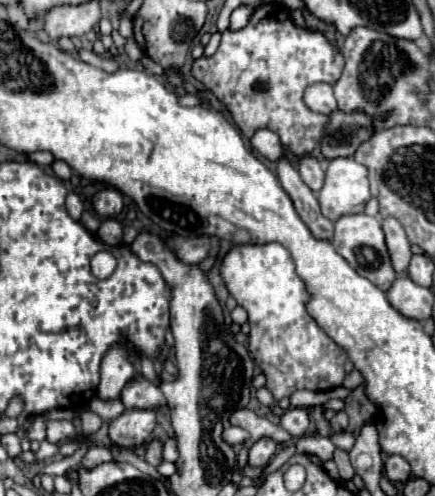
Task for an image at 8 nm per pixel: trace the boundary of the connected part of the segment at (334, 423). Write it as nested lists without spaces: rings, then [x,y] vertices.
[[[339,411],[339,413],[331,419],[331,427],[333,427],[335,433],[347,431],[347,427],[349,427],[349,417],[347,417],[347,413],[345,413],[345,411]]]

